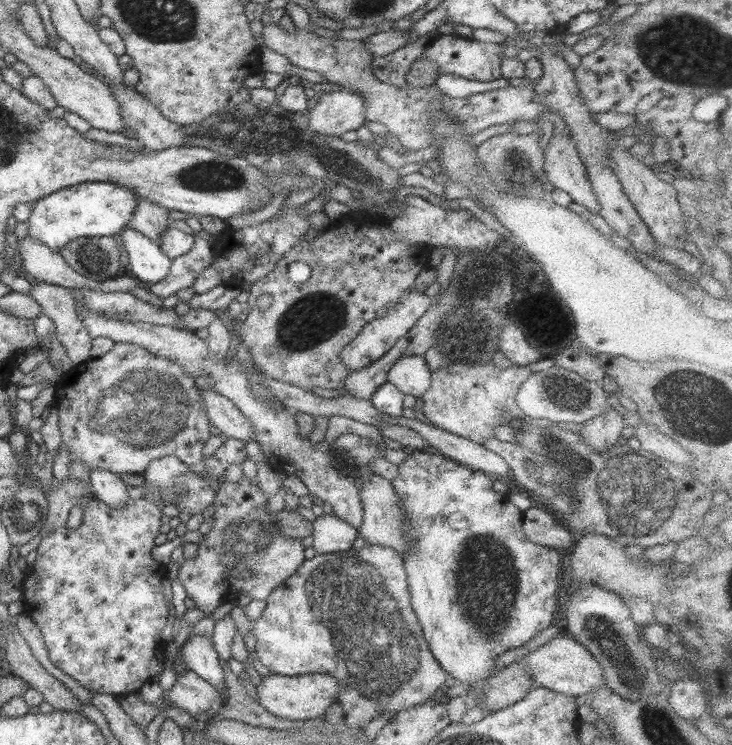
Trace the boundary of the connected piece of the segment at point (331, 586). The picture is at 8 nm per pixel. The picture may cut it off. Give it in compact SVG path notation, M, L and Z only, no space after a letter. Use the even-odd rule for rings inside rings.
M365 544L364 547L359 549L351 548L346 551L315 554L312 558L305 559L291 576L273 588L271 593L267 595L265 607L258 618L254 620L247 618L234 601L233 608L227 614L233 618L236 632L241 637L245 634L253 635L256 643L252 658L256 658L263 666L266 666L270 674L300 676L305 673L327 673L337 680L338 684L342 687L342 692L336 697L333 705L327 707L321 716L321 721L328 722L332 726L340 724L341 726L348 726L348 728L354 728L355 726L363 727L363 725L379 715L379 713L396 714L406 710L406 708L420 706L429 700L433 700L434 693L445 683L447 677L445 671L439 667L439 663L429 652L422 636L422 628L411 608L411 594L407 586L407 576L405 568L403 568L403 560L399 554L389 547Z

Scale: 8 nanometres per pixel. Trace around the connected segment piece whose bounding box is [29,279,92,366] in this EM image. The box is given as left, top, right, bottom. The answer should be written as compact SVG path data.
M29 279L29 283L31 285L31 298L39 304L42 314L52 320L57 340L59 340L59 344L65 349L71 365L88 361L92 338L88 335L87 329L80 321L79 313L75 310L76 302L71 295L71 290L33 279Z

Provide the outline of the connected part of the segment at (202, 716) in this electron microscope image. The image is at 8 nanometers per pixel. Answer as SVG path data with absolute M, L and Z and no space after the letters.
M181 672L163 700L167 700L171 707L189 713L197 722L207 721L223 706L218 690L193 672Z

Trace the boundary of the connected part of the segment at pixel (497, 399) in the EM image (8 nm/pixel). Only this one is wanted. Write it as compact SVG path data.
M489 362L464 367L457 374L451 374L443 368L429 373L431 384L419 396L423 402L422 414L441 430L481 445L495 436L495 426L505 425L511 419L523 416L517 406L516 396L523 381L532 373L527 367L514 365L498 368Z

